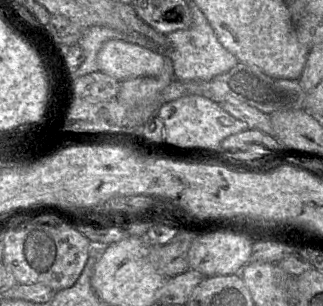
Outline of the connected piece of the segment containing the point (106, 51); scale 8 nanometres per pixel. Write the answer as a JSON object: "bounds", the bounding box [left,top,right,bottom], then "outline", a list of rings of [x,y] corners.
{"bounds":[97,40,165,82],"outline":[[[109,40],[97,55],[98,70],[119,82],[136,77],[157,76],[163,68],[165,55],[140,45]]]}

